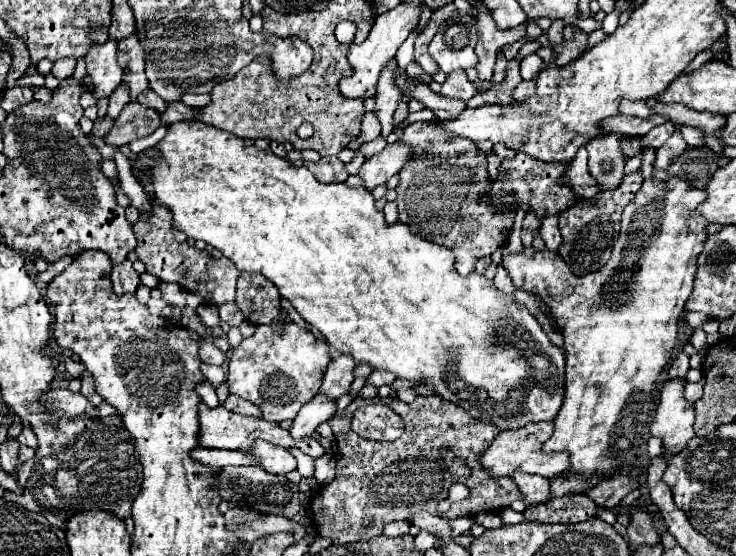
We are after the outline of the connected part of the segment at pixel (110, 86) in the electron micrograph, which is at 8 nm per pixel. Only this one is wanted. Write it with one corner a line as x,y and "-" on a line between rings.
108,41
100,47
92,47
92,51
88,51
88,55
84,57
88,65
88,77
92,79
94,85
92,95
96,99
108,97
122,81
122,71
116,61
116,49
118,43

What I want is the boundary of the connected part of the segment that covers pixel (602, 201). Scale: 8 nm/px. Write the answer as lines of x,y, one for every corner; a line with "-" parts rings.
640,173
626,175
618,189
600,191
592,199
578,199
574,203
574,207
568,207
568,211
560,213
558,227
562,233
562,245
558,251
560,251
562,259
566,261
566,265
576,275
586,275
586,273
598,271
598,269
602,269
602,265
606,265
606,261
610,259
616,235
620,231
620,215
622,215
624,207
634,199
640,185
642,185

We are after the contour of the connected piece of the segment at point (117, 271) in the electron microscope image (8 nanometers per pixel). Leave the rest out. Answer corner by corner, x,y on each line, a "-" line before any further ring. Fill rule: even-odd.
130,261
114,265
110,273
110,281
112,281
112,289
116,295
134,295
140,285
140,277
134,271

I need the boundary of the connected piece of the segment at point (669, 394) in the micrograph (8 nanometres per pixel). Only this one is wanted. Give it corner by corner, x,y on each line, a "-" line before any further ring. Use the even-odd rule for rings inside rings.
686,379
666,381
654,423
650,427
650,433
662,439
664,451
672,455
680,453
694,437
694,407
684,399
684,383

